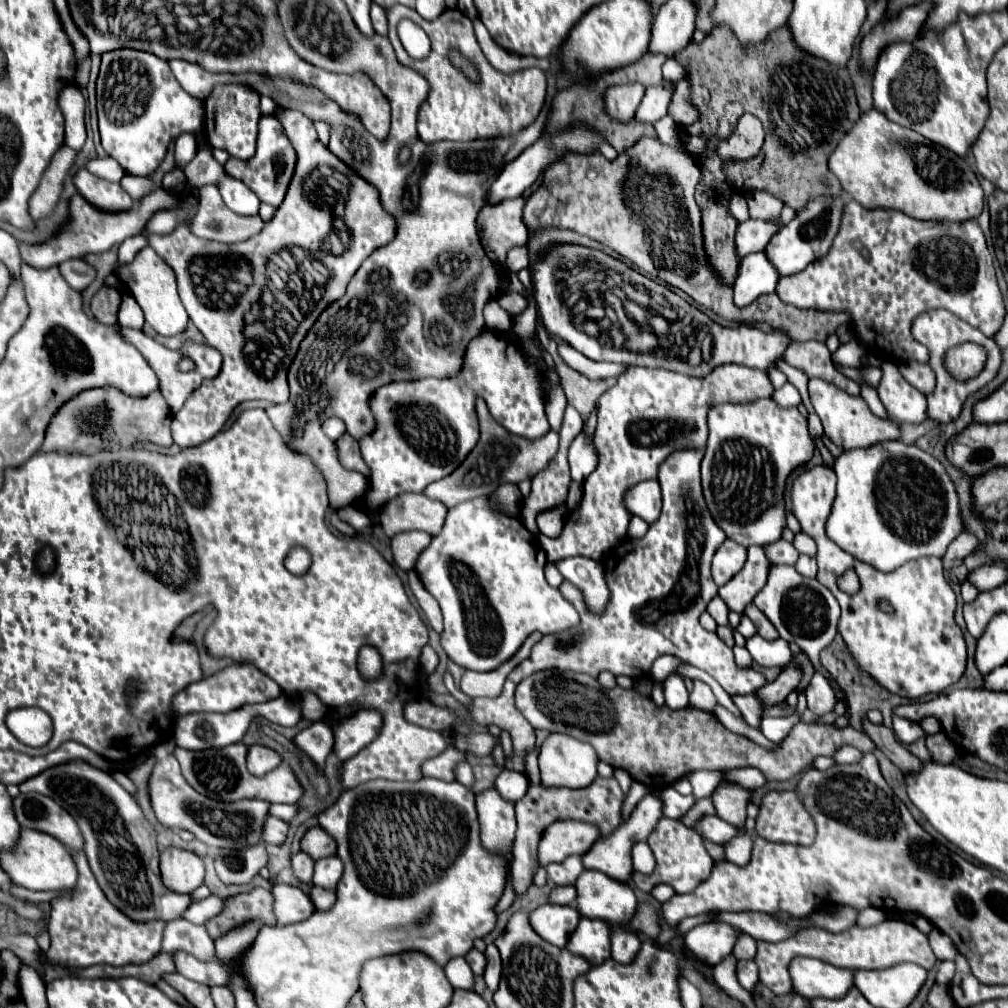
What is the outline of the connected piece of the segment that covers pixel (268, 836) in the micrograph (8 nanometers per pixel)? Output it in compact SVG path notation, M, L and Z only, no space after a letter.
M269 817L267 823L265 823L265 843L281 845L285 841L285 837L287 837L287 831L289 831L287 821L277 819L277 817Z

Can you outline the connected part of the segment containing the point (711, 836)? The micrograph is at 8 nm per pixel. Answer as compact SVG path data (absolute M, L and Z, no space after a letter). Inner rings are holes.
M701 817L701 819L697 819L697 823L693 825L693 829L701 835L701 837L705 837L705 839L709 839L709 841L713 841L713 843L719 843L719 845L723 845L723 843L727 843L735 833L737 833L737 829L735 827L729 827L729 823L725 823L725 821L721 821L719 817Z

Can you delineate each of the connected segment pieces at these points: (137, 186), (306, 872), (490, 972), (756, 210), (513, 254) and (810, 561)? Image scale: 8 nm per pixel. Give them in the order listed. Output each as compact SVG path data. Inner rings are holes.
M125 175L121 179L121 185L123 189L131 195L133 201L139 201L147 195L147 179L145 177L131 177L131 175Z
M299 851L299 853L295 853L293 855L293 873L301 879L301 881L305 881L305 883L309 883L311 881L311 875L313 875L313 865L315 865L315 861L313 859L309 859L309 855L307 853L303 853L303 851Z
M487 945L487 951L485 951L485 957L487 957L487 967L485 967L485 983L491 991L497 991L497 985L499 985L499 977L501 977L501 957L499 957L499 949L495 945Z
M749 191L745 199L751 219L777 219L781 215L783 203L767 191Z
M513 247L507 253L509 269L525 269L525 247Z
M801 555L795 569L803 575L803 577L815 577L817 575L817 561L813 557L807 557L807 555Z

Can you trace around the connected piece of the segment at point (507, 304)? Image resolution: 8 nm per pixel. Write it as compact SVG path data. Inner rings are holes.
M515 292L502 293L497 297L497 303L499 303L505 311L509 311L511 315L517 315L519 311L524 311L525 307L527 307L526 299Z

